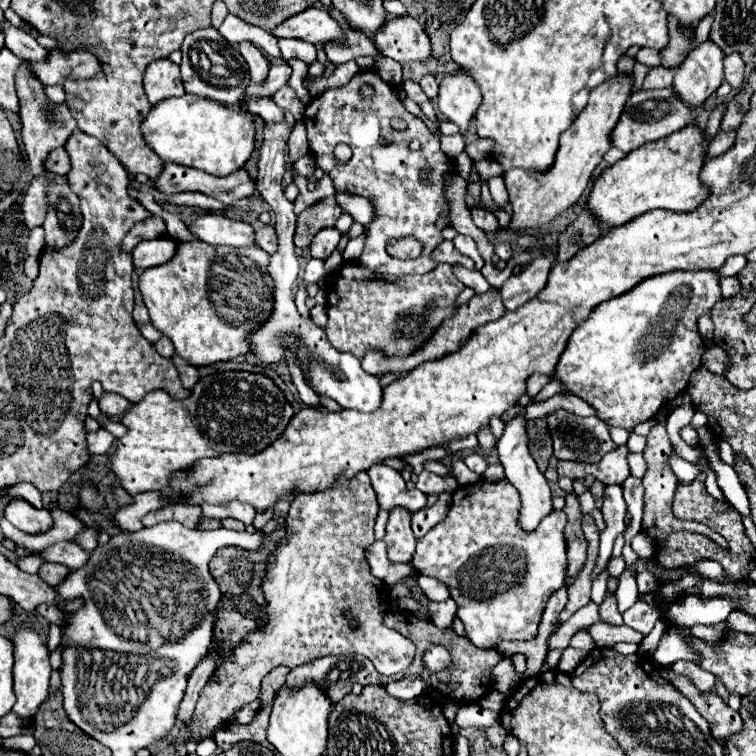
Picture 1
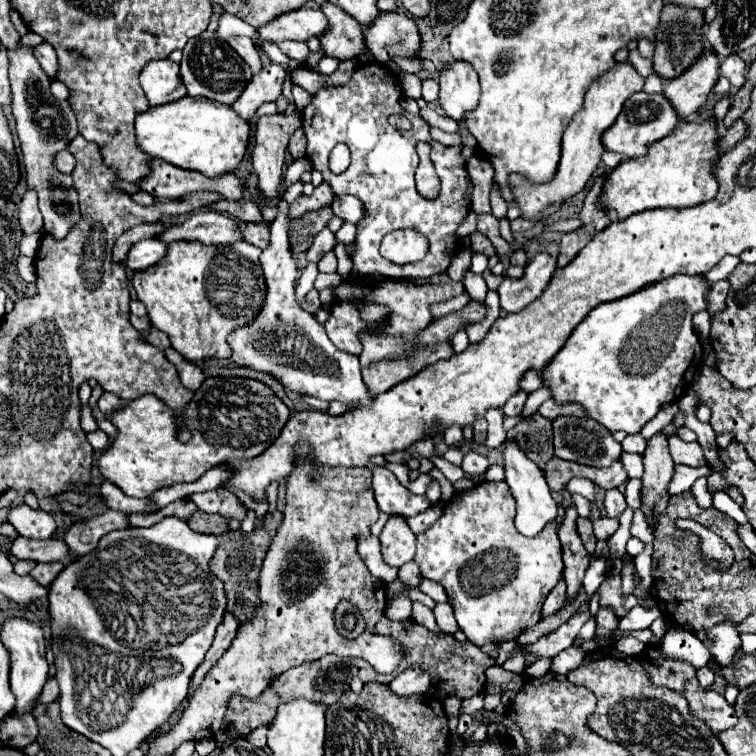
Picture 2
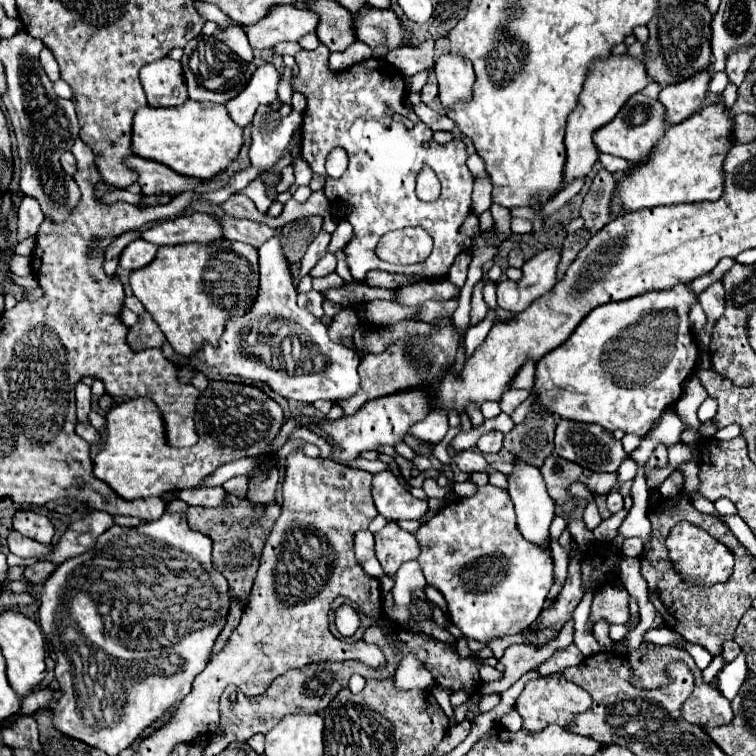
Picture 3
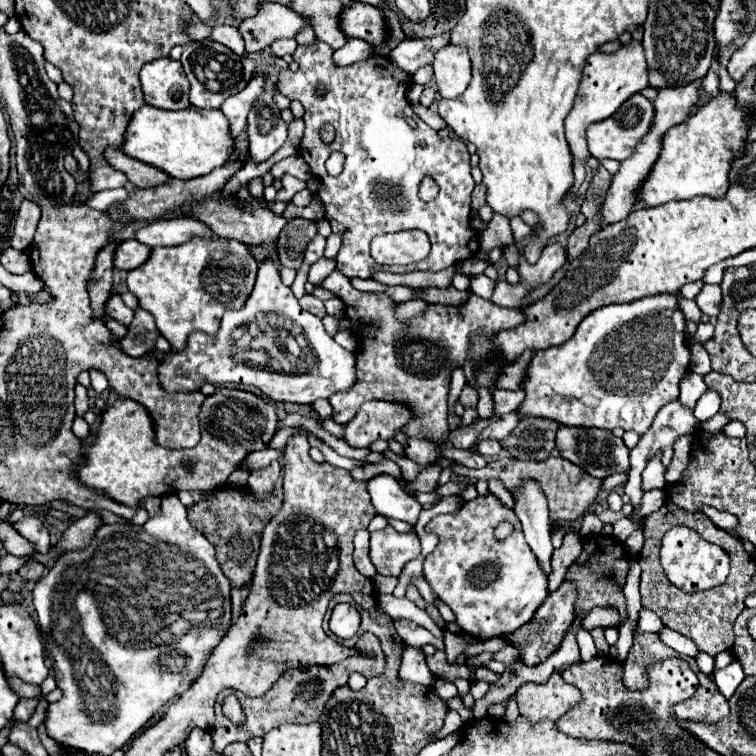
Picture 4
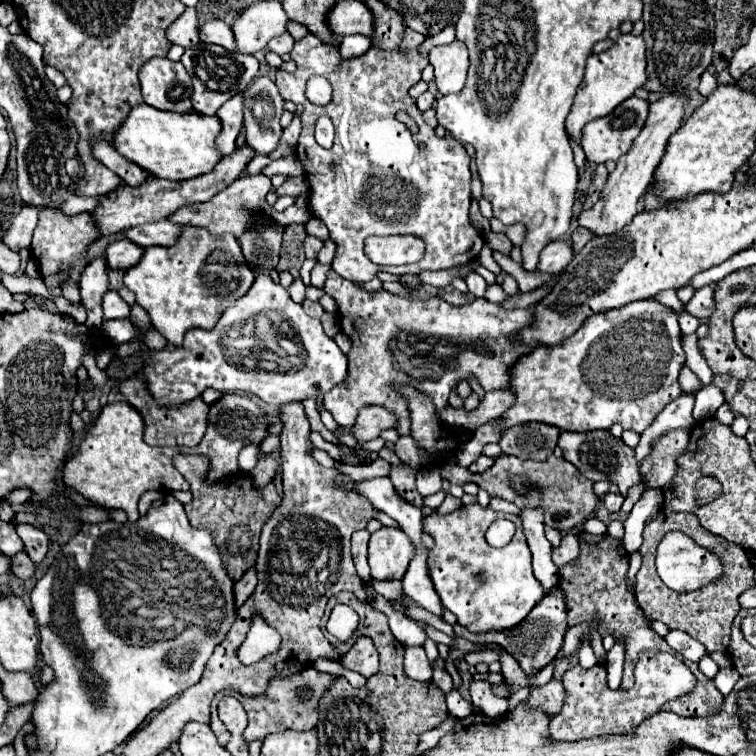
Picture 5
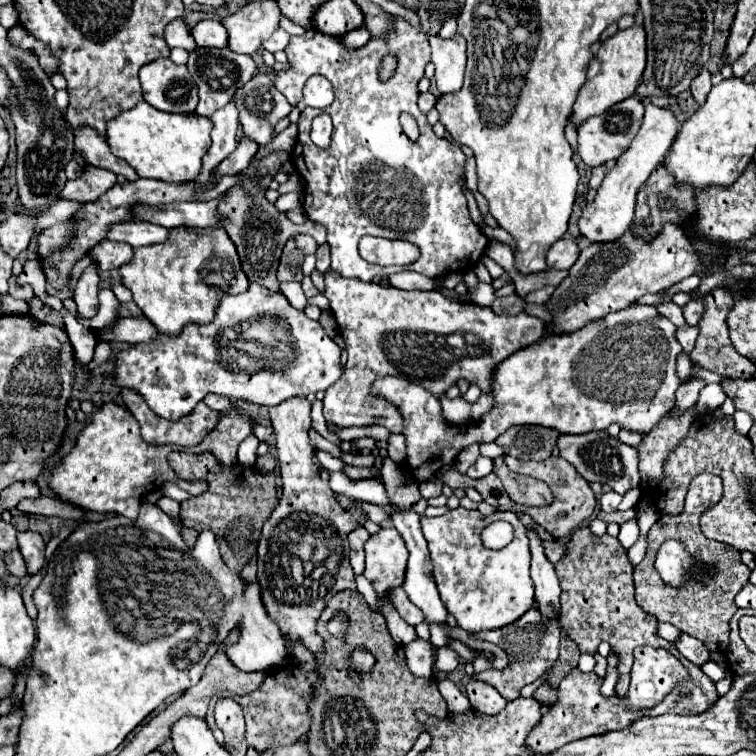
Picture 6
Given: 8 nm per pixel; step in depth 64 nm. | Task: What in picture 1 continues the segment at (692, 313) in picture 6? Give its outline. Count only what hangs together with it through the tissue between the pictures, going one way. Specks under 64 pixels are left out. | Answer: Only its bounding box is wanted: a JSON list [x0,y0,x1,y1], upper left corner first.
[720,276,740,298]

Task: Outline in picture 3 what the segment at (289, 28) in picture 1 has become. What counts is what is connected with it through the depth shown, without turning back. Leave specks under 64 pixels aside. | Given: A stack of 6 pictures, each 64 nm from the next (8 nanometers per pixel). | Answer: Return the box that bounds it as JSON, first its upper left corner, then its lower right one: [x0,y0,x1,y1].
[244,4,318,50]

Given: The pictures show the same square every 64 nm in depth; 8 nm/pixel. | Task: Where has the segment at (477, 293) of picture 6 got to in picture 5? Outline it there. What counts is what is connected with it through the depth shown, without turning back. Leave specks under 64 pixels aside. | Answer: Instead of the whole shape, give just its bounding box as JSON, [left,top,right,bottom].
[484,284,508,304]

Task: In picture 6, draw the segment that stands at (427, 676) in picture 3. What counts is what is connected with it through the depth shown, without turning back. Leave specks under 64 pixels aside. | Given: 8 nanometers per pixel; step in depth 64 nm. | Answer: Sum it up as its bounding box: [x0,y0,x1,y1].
[406,638,434,676]

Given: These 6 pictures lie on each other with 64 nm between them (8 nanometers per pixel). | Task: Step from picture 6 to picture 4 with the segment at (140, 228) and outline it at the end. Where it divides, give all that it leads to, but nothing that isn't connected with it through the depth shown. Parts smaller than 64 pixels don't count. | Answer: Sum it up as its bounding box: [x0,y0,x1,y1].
[136,218,212,248]

